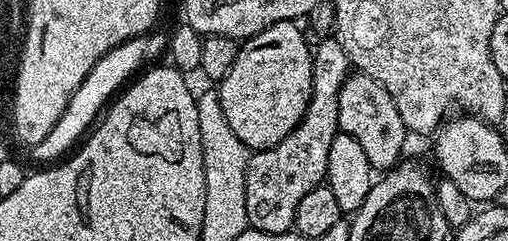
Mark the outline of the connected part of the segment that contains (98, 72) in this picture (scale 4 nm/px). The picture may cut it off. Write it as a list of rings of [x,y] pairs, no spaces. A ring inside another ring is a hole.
[[[154,31],[149,35],[133,37],[124,43],[120,43],[112,51],[108,51],[108,55],[104,55],[100,59],[100,63],[96,63],[96,67],[92,67],[92,71],[88,71],[84,83],[80,83],[80,87],[76,87],[76,91],[72,95],[68,107],[64,107],[64,115],[60,115],[60,119],[56,119],[56,127],[52,127],[52,131],[48,131],[48,135],[44,135],[44,139],[40,139],[40,143],[33,145],[32,153],[34,153],[35,159],[42,161],[38,163],[54,163],[59,159],[65,158],[67,154],[87,136],[88,130],[99,120],[103,110],[111,104],[115,94],[117,94],[143,66],[150,63],[145,63],[145,61],[150,61],[153,57],[160,56],[161,53],[163,56],[163,54],[167,52],[167,34],[165,32],[163,34],[158,32],[159,31]]]

